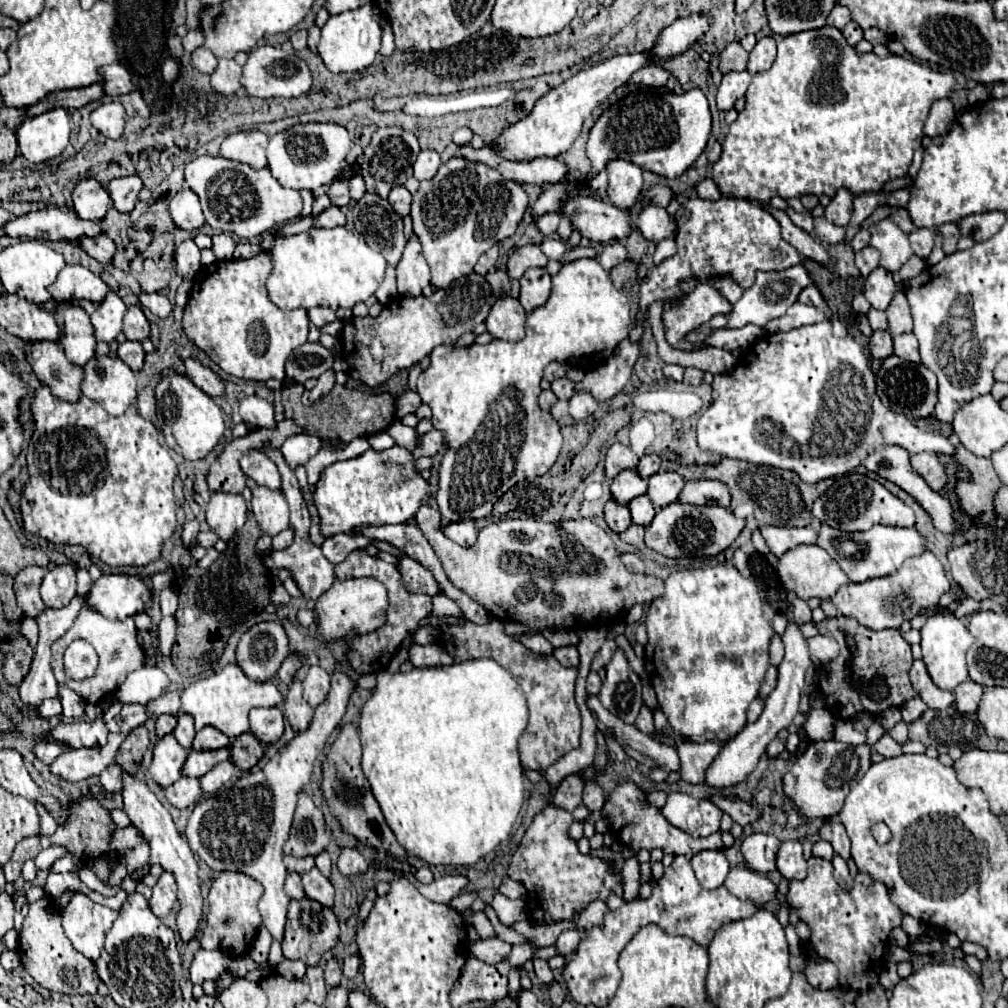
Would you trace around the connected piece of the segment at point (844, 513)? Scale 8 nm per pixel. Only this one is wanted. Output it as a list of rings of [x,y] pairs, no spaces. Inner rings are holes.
[[[857,472],[837,476],[835,482],[827,488],[827,492],[815,500],[811,514],[819,522],[829,524],[831,528],[837,528],[843,532],[869,530],[873,524],[905,526],[905,528],[911,528],[915,524],[915,514],[909,506],[905,506],[897,496],[893,496],[877,480],[873,480],[865,474],[857,474]]]

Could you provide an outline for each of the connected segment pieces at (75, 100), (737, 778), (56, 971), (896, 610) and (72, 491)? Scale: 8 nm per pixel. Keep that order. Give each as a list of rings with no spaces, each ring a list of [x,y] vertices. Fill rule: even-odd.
[[[91,84],[87,88],[75,88],[67,92],[53,92],[47,98],[43,98],[39,104],[27,108],[27,116],[39,116],[43,112],[49,112],[53,108],[83,108],[85,104],[103,98],[103,84]]]
[[[791,620],[785,634],[783,634],[783,644],[785,644],[785,658],[779,664],[779,678],[777,678],[777,688],[769,694],[769,698],[765,700],[765,708],[761,712],[761,716],[753,722],[747,724],[725,748],[723,752],[717,756],[717,760],[711,764],[711,768],[707,770],[707,784],[713,788],[729,788],[735,786],[739,782],[743,782],[747,778],[747,774],[757,766],[759,758],[765,754],[767,744],[777,736],[777,732],[781,728],[787,728],[793,722],[793,716],[797,714],[799,708],[799,698],[803,692],[803,676],[805,670],[811,666],[809,660],[809,648],[807,648],[807,640],[803,638],[803,634],[799,632],[797,624]]]
[[[41,898],[41,900],[29,904],[29,914],[23,920],[23,930],[21,930],[21,940],[19,940],[17,952],[19,952],[19,958],[25,966],[25,970],[43,988],[47,988],[51,992],[59,992],[59,994],[69,994],[69,996],[97,994],[97,986],[101,980],[95,974],[95,966],[83,954],[75,952],[69,938],[63,934],[61,912],[53,900]]]
[[[925,550],[919,556],[907,558],[895,574],[871,578],[861,584],[845,584],[833,596],[833,604],[839,614],[849,618],[853,616],[861,626],[871,630],[885,630],[885,628],[899,628],[903,620],[911,620],[923,606],[939,602],[939,598],[945,592],[949,592],[945,570],[941,562],[929,550]]]
[[[27,342],[23,350],[35,376],[43,382],[43,386],[35,390],[31,402],[35,430],[27,448],[29,482],[25,484],[21,494],[23,528],[31,534],[47,538],[53,544],[79,544],[91,556],[97,556],[109,566],[149,564],[159,556],[163,542],[173,534],[177,526],[173,496],[173,478],[177,476],[177,464],[159,444],[155,426],[139,416],[133,404],[125,410],[125,414],[111,416],[99,404],[81,396],[79,384],[83,380],[83,370],[65,358],[63,348],[57,342]],[[77,444],[85,446],[87,456],[81,458],[83,466],[63,466],[67,464],[65,456],[71,456],[71,450]],[[93,448],[97,450],[95,454],[91,454]]]

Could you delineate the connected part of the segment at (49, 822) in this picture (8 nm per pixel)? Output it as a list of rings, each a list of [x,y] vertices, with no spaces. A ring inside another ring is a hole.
[[[33,802],[33,804],[35,804],[35,808],[37,808],[39,820],[41,820],[41,834],[43,834],[43,836],[51,836],[51,834],[55,832],[55,828],[57,828],[57,822],[53,820],[53,816],[49,814],[49,810],[47,810],[43,804],[39,804],[39,802]]]

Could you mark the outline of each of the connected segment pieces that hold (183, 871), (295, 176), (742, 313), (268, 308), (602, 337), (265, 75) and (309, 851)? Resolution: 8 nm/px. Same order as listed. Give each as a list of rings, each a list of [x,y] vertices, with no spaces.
[[[125,776],[123,782],[123,804],[125,812],[131,818],[131,822],[143,832],[151,846],[151,864],[161,864],[167,872],[175,874],[177,880],[177,900],[181,902],[181,912],[177,914],[177,930],[183,940],[189,940],[195,936],[199,918],[201,918],[201,890],[199,890],[199,878],[197,878],[197,860],[193,856],[193,850],[185,842],[185,838],[177,832],[171,814],[163,808],[163,804],[157,800],[157,796],[147,788],[145,782],[141,782],[135,776]]]
[[[307,122],[291,126],[269,138],[267,158],[271,174],[287,188],[295,190],[317,190],[325,182],[333,180],[339,172],[341,162],[349,152],[351,140],[343,126],[333,122]]]
[[[797,264],[797,266],[791,266],[787,270],[779,270],[779,272],[757,272],[755,284],[743,292],[743,296],[741,296],[741,300],[737,304],[733,304],[731,314],[727,314],[727,316],[715,316],[703,328],[691,332],[687,338],[695,340],[695,342],[701,342],[711,332],[715,332],[719,328],[741,328],[745,324],[757,324],[759,328],[763,328],[769,320],[783,316],[787,312],[787,308],[797,302],[801,290],[805,290],[811,284],[813,284],[813,280],[811,280],[805,264]]]
[[[261,252],[253,258],[247,258],[247,260],[219,260],[219,262],[213,262],[209,266],[203,266],[195,280],[193,280],[193,286],[191,286],[191,292],[189,292],[189,302],[183,310],[183,330],[185,330],[185,336],[197,346],[201,348],[223,372],[231,374],[231,376],[237,376],[237,378],[243,378],[243,380],[255,380],[255,382],[267,382],[269,378],[277,378],[277,380],[283,380],[285,378],[285,362],[289,358],[289,354],[299,348],[305,340],[307,340],[307,330],[309,330],[309,318],[307,318],[307,312],[303,308],[297,308],[297,310],[279,310],[269,298],[267,298],[267,290],[265,290],[265,280],[271,272],[271,258],[267,252]]]
[[[581,258],[581,260],[573,260],[573,262],[567,262],[563,264],[563,268],[559,270],[559,274],[553,276],[553,292],[549,296],[549,300],[535,308],[533,312],[527,314],[527,334],[523,340],[519,342],[503,342],[503,340],[493,340],[485,346],[479,346],[479,344],[471,344],[467,348],[453,348],[453,346],[439,346],[431,352],[431,366],[427,370],[421,372],[419,380],[417,380],[417,394],[421,396],[423,404],[427,404],[431,410],[433,410],[433,428],[437,428],[439,432],[443,432],[445,436],[445,442],[447,442],[447,454],[441,458],[441,466],[439,466],[439,480],[437,480],[437,494],[435,494],[435,500],[437,500],[437,506],[439,506],[439,514],[441,514],[441,528],[449,526],[451,522],[461,522],[465,518],[469,520],[479,520],[479,518],[487,518],[493,510],[493,504],[509,490],[513,488],[519,480],[525,480],[525,478],[535,478],[535,476],[543,476],[545,472],[549,472],[549,468],[555,464],[559,452],[561,452],[563,437],[559,432],[559,422],[553,418],[553,414],[549,410],[541,410],[539,406],[539,394],[541,394],[541,378],[543,378],[543,368],[557,360],[557,362],[565,362],[569,366],[591,366],[597,368],[603,360],[607,360],[613,350],[617,348],[619,340],[623,340],[627,334],[629,334],[629,324],[631,324],[631,314],[629,314],[629,302],[627,302],[627,296],[623,292],[619,292],[611,280],[609,280],[609,274],[601,268],[599,262],[595,262],[593,258]]]
[[[269,44],[255,48],[249,52],[249,60],[243,66],[241,84],[249,92],[249,96],[259,98],[299,98],[311,90],[313,78],[309,66],[295,54],[287,54],[281,48],[273,48]]]
[[[299,792],[291,836],[287,838],[283,852],[293,856],[317,856],[327,848],[327,844],[329,836],[325,834],[325,820],[321,810],[307,794]]]

